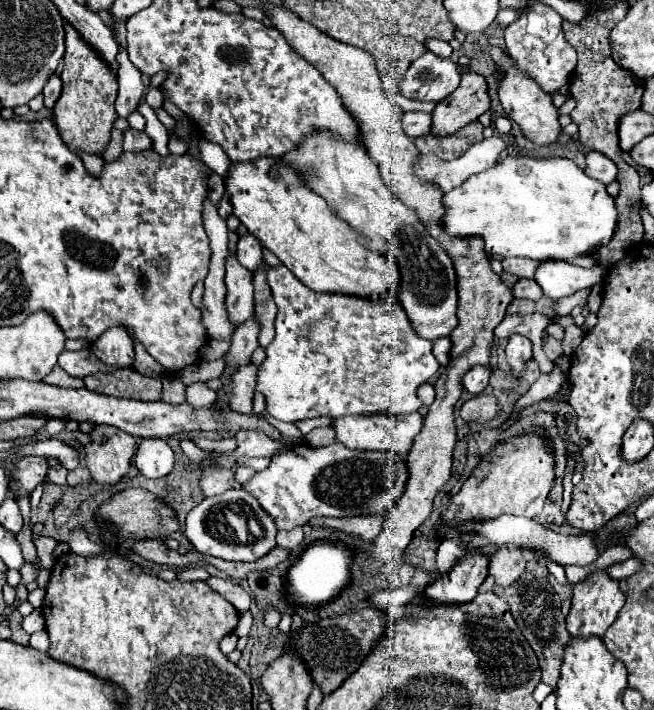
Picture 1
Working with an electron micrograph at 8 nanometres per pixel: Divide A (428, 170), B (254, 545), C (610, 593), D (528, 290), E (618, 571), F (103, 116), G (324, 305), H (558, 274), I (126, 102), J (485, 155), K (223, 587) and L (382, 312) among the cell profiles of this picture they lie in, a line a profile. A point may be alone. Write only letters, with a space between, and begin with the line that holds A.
A J
B
C
D
E
F
G L
H
I
K

